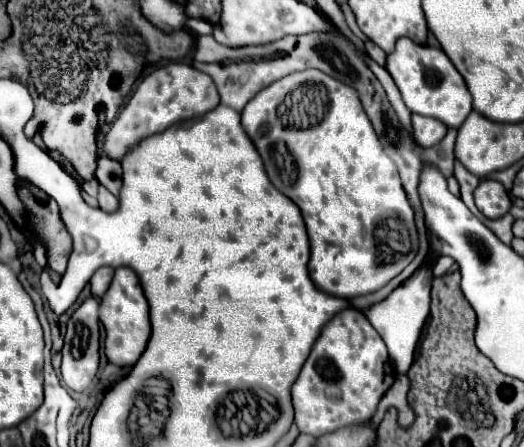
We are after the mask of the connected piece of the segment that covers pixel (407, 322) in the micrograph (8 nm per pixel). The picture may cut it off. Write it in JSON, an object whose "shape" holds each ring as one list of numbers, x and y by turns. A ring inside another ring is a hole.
{"shape":[[419,269,405,283,401,283,397,289,393,289,387,299,383,299,367,309,361,309,361,313,369,319,369,323,375,327,375,331,383,337,383,341,389,349,389,357,399,373,403,373,403,369,409,369,413,363,415,347,417,347,421,329,425,325,425,319,429,315,431,279,433,279,433,273,429,269]]}

